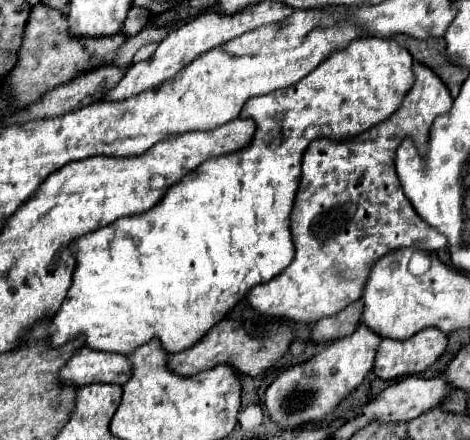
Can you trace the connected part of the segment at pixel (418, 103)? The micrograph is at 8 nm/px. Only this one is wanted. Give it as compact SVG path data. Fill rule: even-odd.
M414 63L412 71L416 77L412 89L406 93L402 105L386 121L350 139L330 141L328 137L318 137L308 145L302 159L302 179L298 195L294 199L290 215L296 257L282 273L278 273L266 283L252 287L246 295L252 309L256 309L260 315L306 325L316 323L322 317L330 317L348 307L350 303L358 301L362 285L366 283L366 269L370 269L370 265L378 257L398 247L416 247L430 253L446 245L446 237L436 229L430 229L414 213L414 207L406 199L394 169L394 149L398 147L398 141L402 141L402 137L414 137L414 141L424 141L426 129L430 129L430 121L434 121L434 117L438 117L440 113L448 113L452 105L452 97L438 75L434 75L426 65L420 63Z

